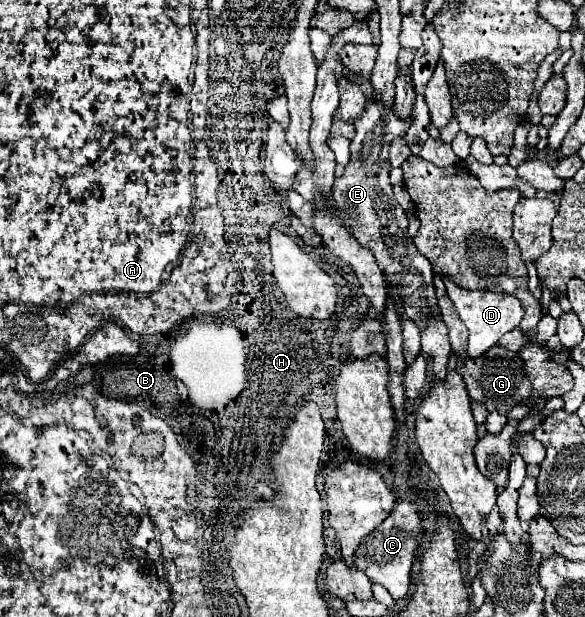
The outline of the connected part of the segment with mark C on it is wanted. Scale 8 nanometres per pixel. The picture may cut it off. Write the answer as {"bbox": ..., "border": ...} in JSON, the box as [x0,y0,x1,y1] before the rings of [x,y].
{"bbox":[355,500,423,600],"border":[[[407,500],[397,502],[395,508],[391,510],[391,514],[383,520],[383,524],[379,524],[379,528],[375,528],[375,532],[371,532],[371,536],[367,536],[367,540],[363,540],[363,544],[359,544],[361,548],[357,552],[355,566],[361,572],[365,572],[371,582],[383,584],[391,592],[393,600],[407,598],[409,584],[411,584],[411,566],[413,566],[415,554],[419,550],[421,534],[423,534],[421,514]]]}

